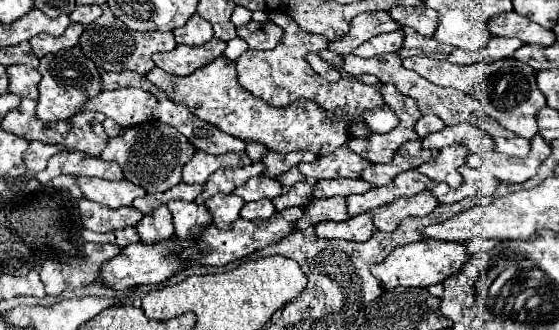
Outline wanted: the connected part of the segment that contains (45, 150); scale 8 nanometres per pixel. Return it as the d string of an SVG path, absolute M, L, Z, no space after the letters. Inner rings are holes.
M34 141L30 143L28 151L24 153L24 163L26 163L26 175L32 179L36 177L36 173L44 171L46 169L46 163L52 155L64 151L62 145L44 145L40 141Z

